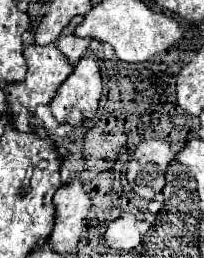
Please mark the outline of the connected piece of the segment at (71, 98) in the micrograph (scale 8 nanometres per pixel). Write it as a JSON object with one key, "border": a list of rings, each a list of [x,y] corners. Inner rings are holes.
{"border":[[[95,53],[85,55],[79,61],[79,65],[75,65],[73,73],[57,89],[49,107],[59,123],[67,121],[67,113],[71,107],[85,111],[85,117],[95,115],[101,97],[101,85],[103,85],[99,63],[101,61],[97,59]]]}

